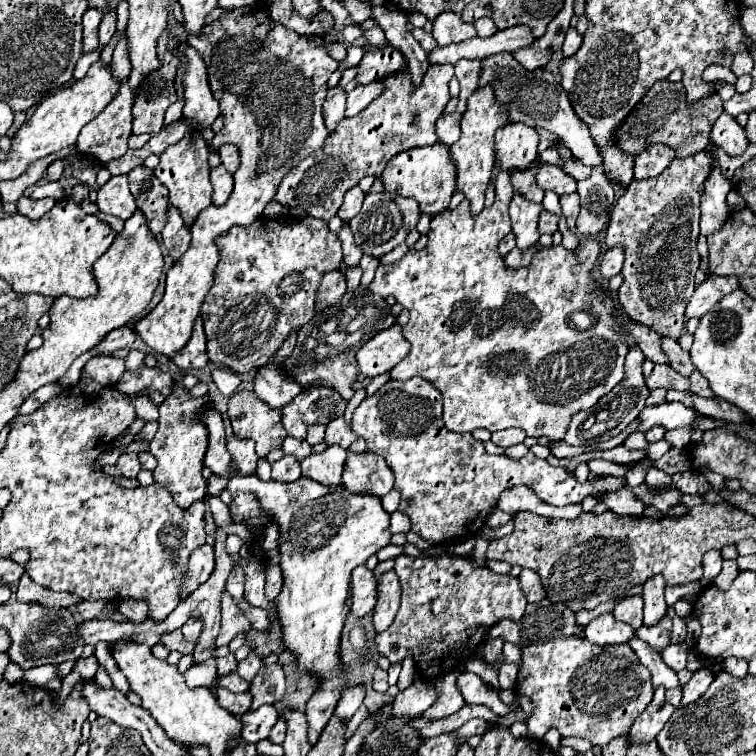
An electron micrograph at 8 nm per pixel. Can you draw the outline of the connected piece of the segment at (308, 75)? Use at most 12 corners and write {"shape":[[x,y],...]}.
{"shape":[[228,11],[188,43],[240,149],[162,301],[136,323],[172,357],[220,261],[216,237],[262,215],[328,137],[338,63],[270,19]]}

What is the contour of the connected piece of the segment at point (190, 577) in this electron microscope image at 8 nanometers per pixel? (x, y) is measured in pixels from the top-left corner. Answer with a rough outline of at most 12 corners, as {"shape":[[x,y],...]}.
{"shape":[[214,549],[190,555],[180,597],[186,599],[214,571]]}

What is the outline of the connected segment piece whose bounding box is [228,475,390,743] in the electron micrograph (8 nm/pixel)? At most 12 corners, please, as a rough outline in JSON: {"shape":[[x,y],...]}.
{"shape":[[232,477],[278,525],[282,645],[318,677],[316,743],[348,687],[350,573],[390,543],[374,495]]}

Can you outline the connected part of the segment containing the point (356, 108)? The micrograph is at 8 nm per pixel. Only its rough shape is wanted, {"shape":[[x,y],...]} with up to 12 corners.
{"shape":[[384,77],[350,91],[346,117],[358,115],[380,97]]}

